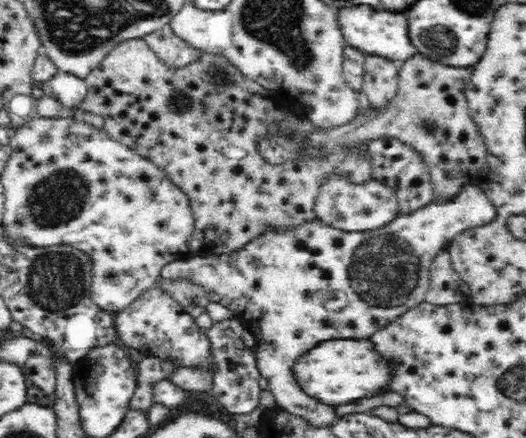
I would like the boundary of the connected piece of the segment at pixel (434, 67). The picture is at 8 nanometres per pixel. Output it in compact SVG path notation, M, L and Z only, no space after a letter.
M144 38L126 39L119 43L119 45L116 45L113 50L104 57L103 62L99 65L99 67L87 74L85 79L88 90L87 97L85 97L81 103L77 104L75 109L71 109L65 106L65 104L61 104L57 99L46 94L42 96L41 99L35 101L35 103L38 117L41 118L72 118L77 112L93 113L94 115L99 115L103 118L103 130L109 138L128 145L137 155L141 155L144 158L151 160L157 167L159 167L159 169L162 169L167 176L169 176L172 183L176 187L179 187L179 190L183 191L183 194L187 196L194 222L192 223L192 230L186 239L186 255L218 256L237 251L251 238L258 236L267 226L292 226L293 224L298 224L305 220L317 219L314 213L312 213L312 205L314 204L314 199L317 195L319 195L319 185L321 185L321 180L324 178L324 175L329 172L341 172L341 174L345 174L352 183L367 181L368 157L367 150L365 149L367 149L367 145L369 145L371 141L377 141L377 139L383 139L383 137L398 139L403 143L417 148L417 150L425 156L427 166L429 166L429 172L431 172L431 178L433 178L434 183L436 184L436 197L433 200L444 200L445 198L453 197L453 195L457 195L457 193L461 191L461 187L463 187L463 185L474 184L480 180L481 173L483 172L483 169L485 169L485 165L487 165L489 152L487 152L487 144L485 144L485 134L481 132L480 126L476 123L476 119L474 119L474 115L472 115L471 108L469 108L469 103L467 103L466 92L469 91L472 86L469 81L469 77L472 74L472 67L451 67L448 64L435 62L435 59L426 59L426 56L418 54L409 56L409 59L405 59L405 61L398 64L400 69L398 74L398 91L393 99L390 99L384 106L369 106L365 113L359 113L359 115L357 114L356 117L353 117L353 119L351 119L351 123L345 123L345 125L331 128L315 126L315 129L307 132L303 139L301 139L302 149L298 153L298 156L290 162L281 162L280 164L271 163L267 160L267 158L265 158L265 156L261 155L261 152L259 152L259 143L261 143L261 139L269 139L269 137L271 137L271 133L283 134L287 131L288 111L292 111L293 107L291 106L283 109L272 104L269 101L271 91L262 87L262 85L253 79L248 79L248 77L246 77L244 73L241 73L240 70L228 59L228 57L222 55L222 53L199 51L199 56L197 56L195 61L187 63L185 67L173 67L172 69L166 61L160 59L159 55L152 51L151 47L149 47L149 44L144 40Z

